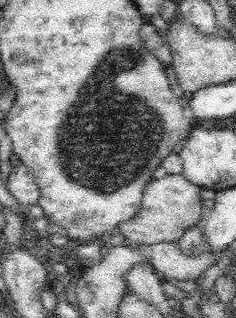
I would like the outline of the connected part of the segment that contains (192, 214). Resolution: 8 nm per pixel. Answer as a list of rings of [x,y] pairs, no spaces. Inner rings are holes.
[[[168,174],[164,178],[151,179],[143,189],[142,203],[137,214],[118,224],[126,243],[148,246],[160,242],[179,243],[186,228],[191,225],[203,228],[206,212],[201,208],[203,199],[199,190],[199,185],[189,182],[182,174]]]

